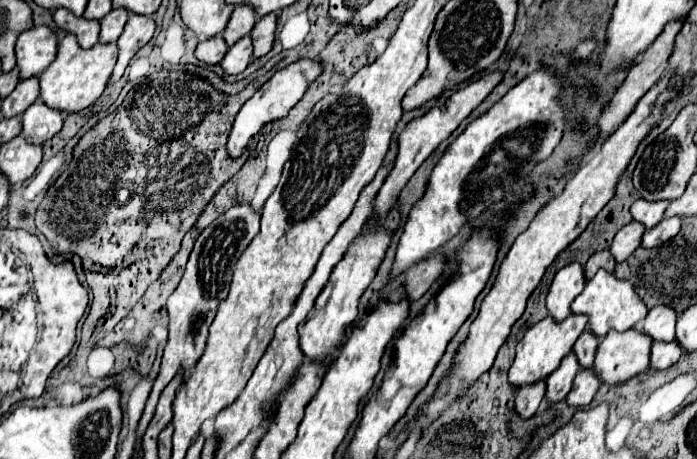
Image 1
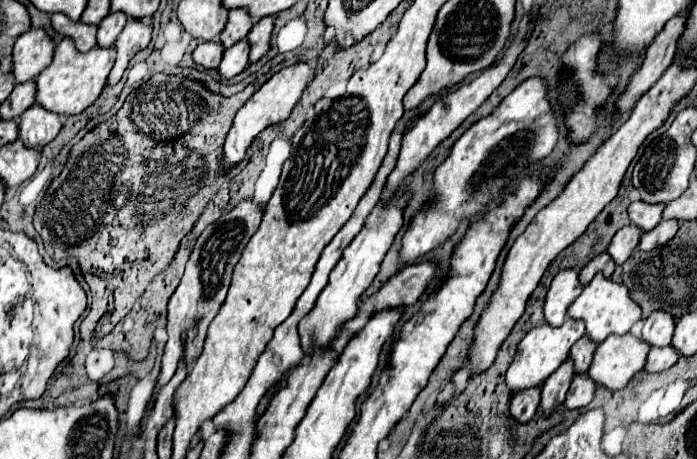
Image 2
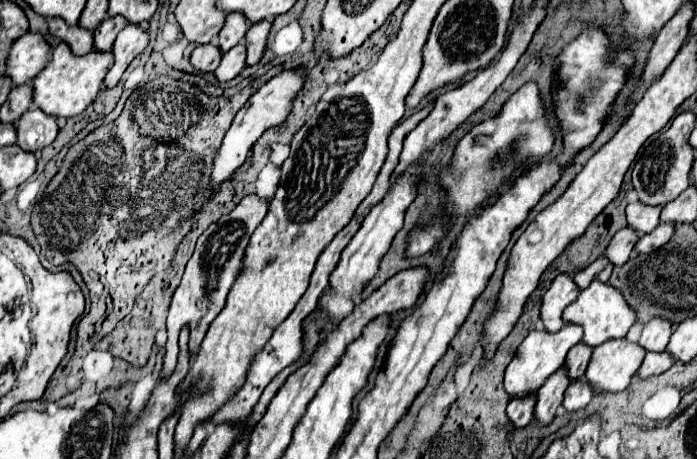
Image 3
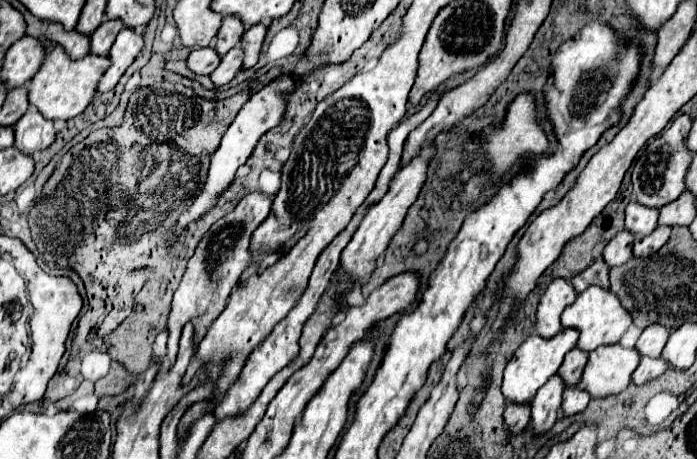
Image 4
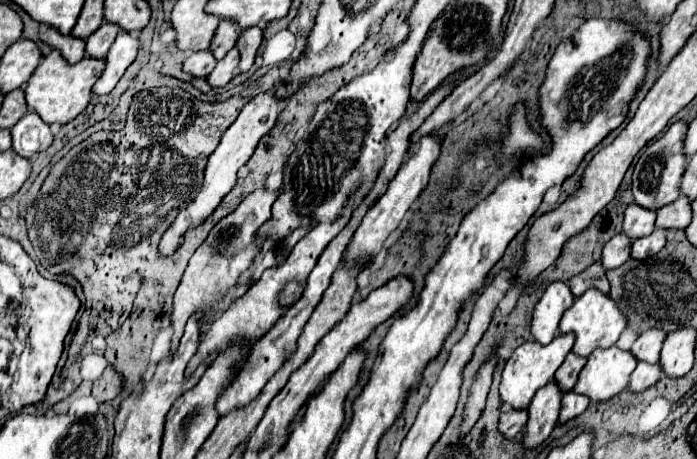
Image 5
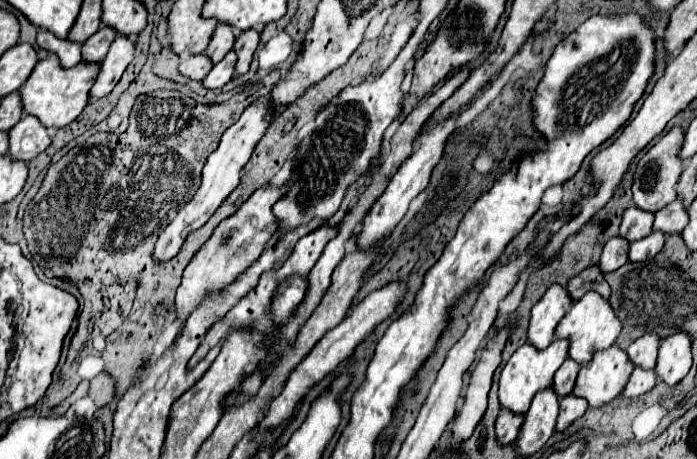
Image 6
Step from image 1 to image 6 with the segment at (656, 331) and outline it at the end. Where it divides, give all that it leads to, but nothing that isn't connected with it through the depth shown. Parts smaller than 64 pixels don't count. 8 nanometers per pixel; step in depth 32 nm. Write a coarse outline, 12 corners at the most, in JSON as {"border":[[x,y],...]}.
{"border":[[646,334],[626,348],[638,368],[656,364],[660,338]]}

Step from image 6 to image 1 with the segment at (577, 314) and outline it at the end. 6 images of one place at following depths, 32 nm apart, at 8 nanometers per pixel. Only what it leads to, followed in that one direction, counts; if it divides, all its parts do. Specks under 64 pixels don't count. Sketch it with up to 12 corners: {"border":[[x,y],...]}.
{"border":[[598,270],[570,312],[602,340],[648,314],[632,284]]}

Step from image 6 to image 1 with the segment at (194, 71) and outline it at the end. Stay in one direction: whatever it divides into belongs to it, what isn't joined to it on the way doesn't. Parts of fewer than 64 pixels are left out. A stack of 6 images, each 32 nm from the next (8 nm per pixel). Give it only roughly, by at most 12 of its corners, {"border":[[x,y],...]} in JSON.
{"border":[[222,36],[198,44],[194,56],[208,66],[220,64],[228,46]]}

